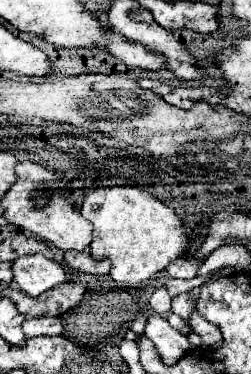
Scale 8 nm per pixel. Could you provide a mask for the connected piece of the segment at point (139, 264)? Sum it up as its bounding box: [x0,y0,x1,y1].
[80,186,188,286]

